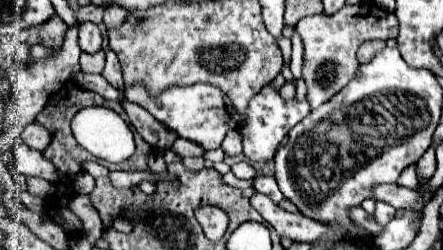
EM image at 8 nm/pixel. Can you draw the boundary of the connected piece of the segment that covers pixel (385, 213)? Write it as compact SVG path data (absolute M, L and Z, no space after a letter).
M376 202L376 212L374 212L374 220L378 222L378 224L382 224L382 226L386 226L388 222L390 222L390 218L394 218L394 214L396 214L396 210L390 206L390 204L386 204L386 202Z

